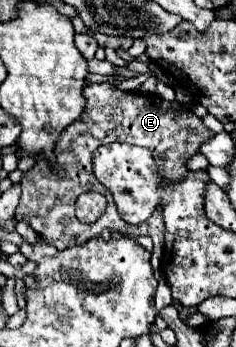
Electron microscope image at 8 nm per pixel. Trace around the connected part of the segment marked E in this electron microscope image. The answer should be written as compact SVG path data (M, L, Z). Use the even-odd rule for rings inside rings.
M89 83L83 89L83 95L87 99L87 107L75 123L71 123L55 145L55 157L57 163L49 167L43 157L37 157L37 163L23 175L23 191L21 191L21 203L17 207L17 221L25 221L35 229L39 237L45 237L45 241L57 249L67 249L73 245L85 245L89 239L99 237L103 231L109 233L121 233L127 237L151 237L153 250L151 253L151 265L156 271L160 268L163 257L163 245L165 245L165 223L163 222L163 208L158 206L153 215L141 223L141 225L129 225L121 219L117 213L117 205L113 205L113 197L109 197L109 189L105 189L95 177L93 177L93 153L97 147L115 143L117 139L125 139L129 145L141 145L147 147L153 153L153 159L157 163L159 173L167 181L181 181L187 169L187 161L197 153L199 145L209 141L215 133L209 131L203 125L203 119L199 119L187 105L181 105L177 101L165 101L151 93L139 93L139 91L121 91L113 87L111 83ZM85 191L101 191L107 197L107 211L97 219L97 223L85 225L75 217L75 199Z

